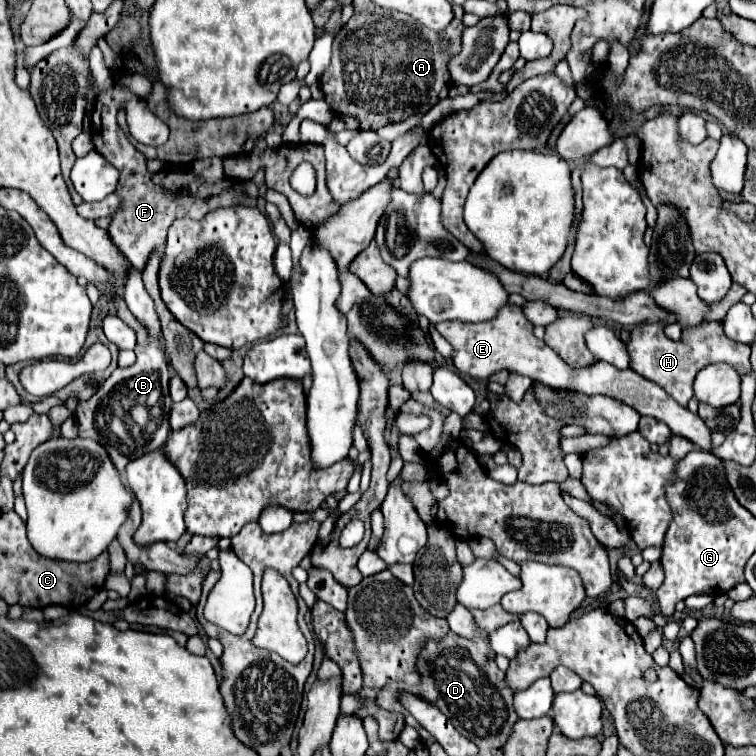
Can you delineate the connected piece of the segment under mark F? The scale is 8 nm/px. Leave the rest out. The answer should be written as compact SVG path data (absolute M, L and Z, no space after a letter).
M113 84L111 88L99 92L95 100L95 110L91 114L91 140L95 150L119 170L119 184L115 194L121 198L121 208L111 216L107 232L109 236L113 232L115 246L125 254L133 268L143 272L151 254L157 254L163 260L167 228L175 220L175 202L209 202L209 210L213 210L231 204L257 206L257 198L251 198L243 192L241 180L221 178L209 184L203 178L193 176L191 172L149 172L145 164L147 158L131 146L115 118L119 104L131 100L135 100L135 94L131 94L129 88L123 88L119 84Z

